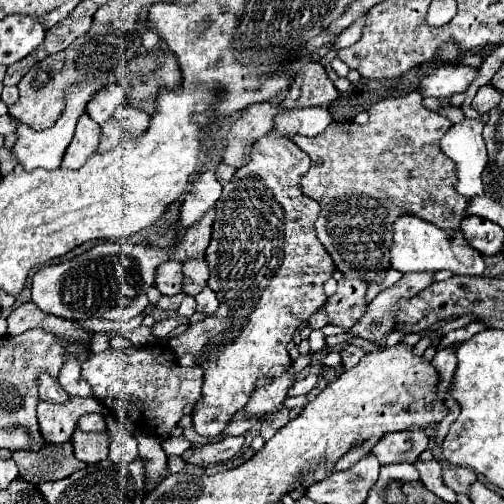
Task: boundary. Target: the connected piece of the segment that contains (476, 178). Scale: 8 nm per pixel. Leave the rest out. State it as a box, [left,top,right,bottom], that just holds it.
[440,119,488,199]

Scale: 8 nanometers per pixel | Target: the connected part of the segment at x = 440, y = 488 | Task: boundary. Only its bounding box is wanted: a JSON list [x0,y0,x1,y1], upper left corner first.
[416,459,456,503]

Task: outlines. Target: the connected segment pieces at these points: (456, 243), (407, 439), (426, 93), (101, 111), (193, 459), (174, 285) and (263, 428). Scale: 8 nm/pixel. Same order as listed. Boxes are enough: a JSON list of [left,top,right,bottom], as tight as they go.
[[390,215,484,275],[372,431,428,465],[420,65,476,99],[88,83,127,127],[182,435,246,465],[154,261,182,295],[260,407,302,441]]

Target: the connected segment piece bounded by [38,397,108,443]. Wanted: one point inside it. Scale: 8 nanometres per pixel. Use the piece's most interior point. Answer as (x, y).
(58, 420)

